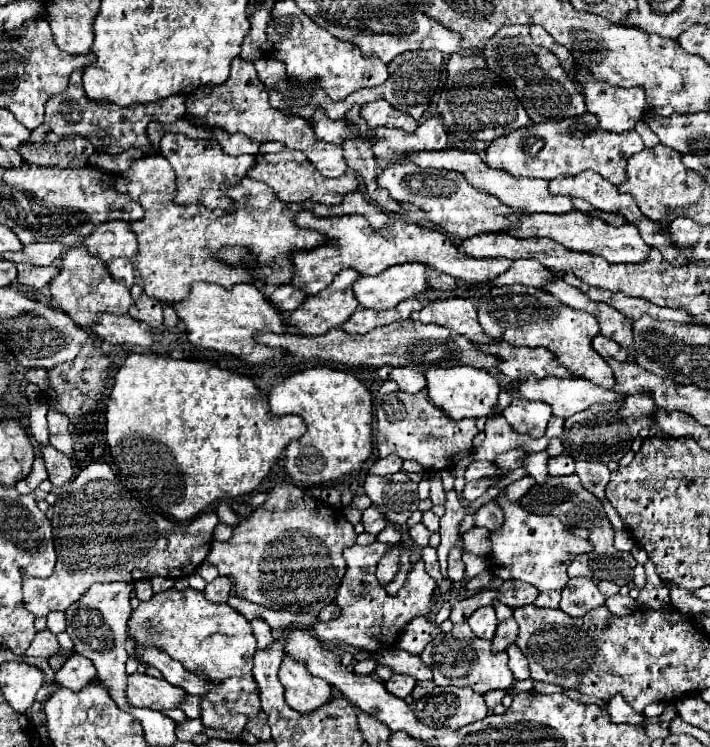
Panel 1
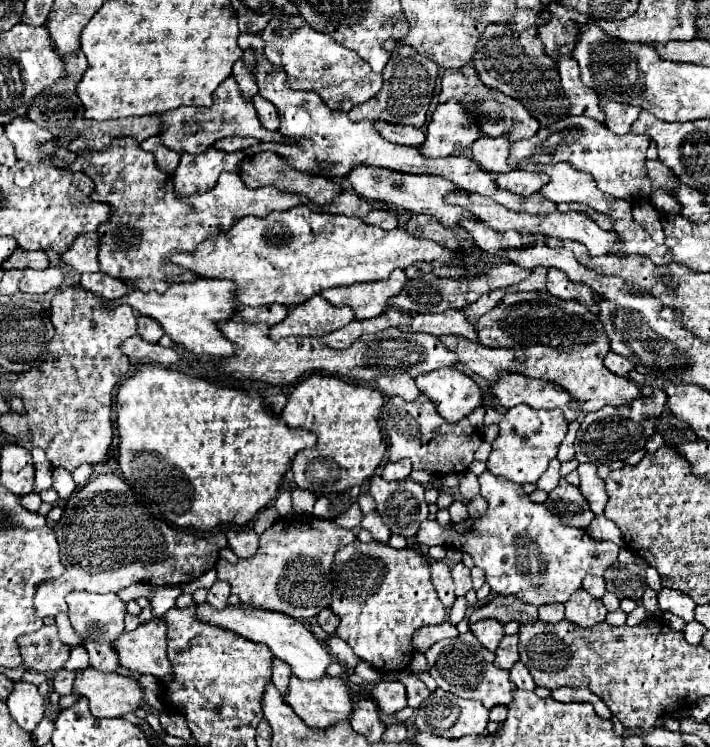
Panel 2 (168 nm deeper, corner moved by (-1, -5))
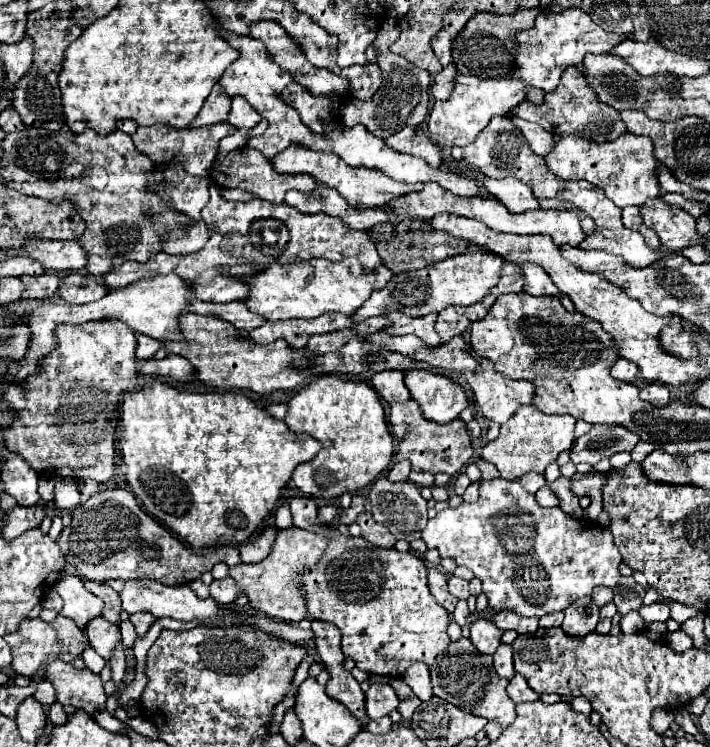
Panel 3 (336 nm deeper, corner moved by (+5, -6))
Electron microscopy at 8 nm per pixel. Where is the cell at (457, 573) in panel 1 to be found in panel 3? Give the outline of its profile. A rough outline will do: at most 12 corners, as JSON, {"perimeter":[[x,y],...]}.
{"perimeter":[[456,576],[448,578],[450,594],[466,600],[470,596],[468,582]]}

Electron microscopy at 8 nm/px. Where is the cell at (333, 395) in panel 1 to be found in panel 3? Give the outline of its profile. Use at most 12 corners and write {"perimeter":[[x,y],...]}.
{"perimeter":[[320,376],[290,402],[322,442],[292,482],[310,498],[372,484],[396,454],[378,394]]}

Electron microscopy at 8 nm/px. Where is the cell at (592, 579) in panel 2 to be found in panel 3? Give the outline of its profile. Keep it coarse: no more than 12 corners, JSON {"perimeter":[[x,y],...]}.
{"perimeter":[[602,586],[594,590],[592,600],[596,606],[612,602],[612,590]]}

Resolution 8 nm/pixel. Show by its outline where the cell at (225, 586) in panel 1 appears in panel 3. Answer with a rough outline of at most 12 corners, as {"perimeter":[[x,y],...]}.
{"perimeter":[[234,578],[214,580],[210,594],[220,606],[242,596]]}

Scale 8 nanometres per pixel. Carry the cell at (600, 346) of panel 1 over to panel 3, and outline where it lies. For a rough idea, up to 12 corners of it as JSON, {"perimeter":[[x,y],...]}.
{"perimeter":[[620,358],[612,366],[616,380],[634,382],[638,366]]}

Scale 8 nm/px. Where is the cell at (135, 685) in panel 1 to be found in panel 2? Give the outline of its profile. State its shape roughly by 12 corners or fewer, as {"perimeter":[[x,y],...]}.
{"perimeter":[[76,675],[74,693],[88,697],[94,717],[140,709],[144,689],[134,677]]}

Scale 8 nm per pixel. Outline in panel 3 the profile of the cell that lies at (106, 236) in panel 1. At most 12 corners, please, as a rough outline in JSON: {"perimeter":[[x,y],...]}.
{"perimeter":[[34,240],[24,250],[44,270],[82,270],[78,240]]}

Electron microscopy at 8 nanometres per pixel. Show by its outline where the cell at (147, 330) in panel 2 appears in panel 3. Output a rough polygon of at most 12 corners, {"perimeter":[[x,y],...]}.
{"perimeter":[[138,334],[138,360],[150,360],[160,348],[160,340]]}

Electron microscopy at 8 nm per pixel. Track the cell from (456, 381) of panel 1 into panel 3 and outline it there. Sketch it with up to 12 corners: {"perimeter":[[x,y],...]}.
{"perimeter":[[432,370],[404,382],[426,420],[448,424],[466,408],[462,386]]}

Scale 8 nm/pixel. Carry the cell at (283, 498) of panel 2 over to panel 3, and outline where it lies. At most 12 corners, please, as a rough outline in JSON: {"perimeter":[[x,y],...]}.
{"perimeter":[[286,504],[276,510],[280,530],[292,526],[292,514]]}

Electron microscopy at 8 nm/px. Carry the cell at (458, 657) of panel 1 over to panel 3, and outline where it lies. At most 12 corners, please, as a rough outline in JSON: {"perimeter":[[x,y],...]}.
{"perimeter":[[468,638],[430,668],[434,696],[508,728],[516,704]]}

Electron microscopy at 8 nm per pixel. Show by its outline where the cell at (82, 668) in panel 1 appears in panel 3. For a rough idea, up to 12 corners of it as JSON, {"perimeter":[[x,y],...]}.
{"perimeter":[[50,682],[38,684],[32,698],[40,704],[56,702],[54,698],[54,688]]}

